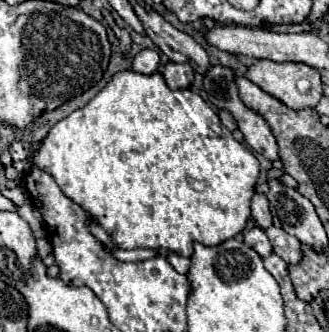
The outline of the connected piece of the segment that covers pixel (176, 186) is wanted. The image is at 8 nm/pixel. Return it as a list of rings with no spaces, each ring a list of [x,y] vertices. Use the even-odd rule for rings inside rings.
[[[133,70],[117,72],[93,100],[59,120],[33,160],[111,234],[119,248],[153,248],[185,258],[193,254],[193,242],[217,246],[243,232],[259,176],[259,160],[223,128],[199,94],[187,88],[171,90],[159,72],[145,76]]]

